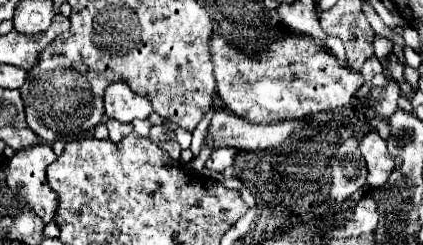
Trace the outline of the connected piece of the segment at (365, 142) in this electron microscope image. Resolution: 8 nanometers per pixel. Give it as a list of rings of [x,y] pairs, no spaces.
[[[372,129],[360,139],[360,151],[368,167],[368,185],[382,187],[394,169],[394,161],[386,149],[386,141],[378,135],[376,129]]]

